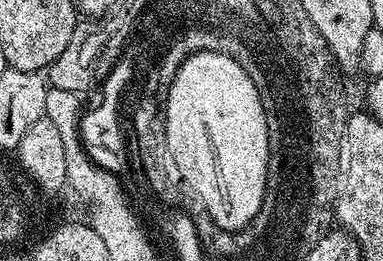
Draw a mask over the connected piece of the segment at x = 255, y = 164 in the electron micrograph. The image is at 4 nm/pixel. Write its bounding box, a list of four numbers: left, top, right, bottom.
[163,51,268,231]

